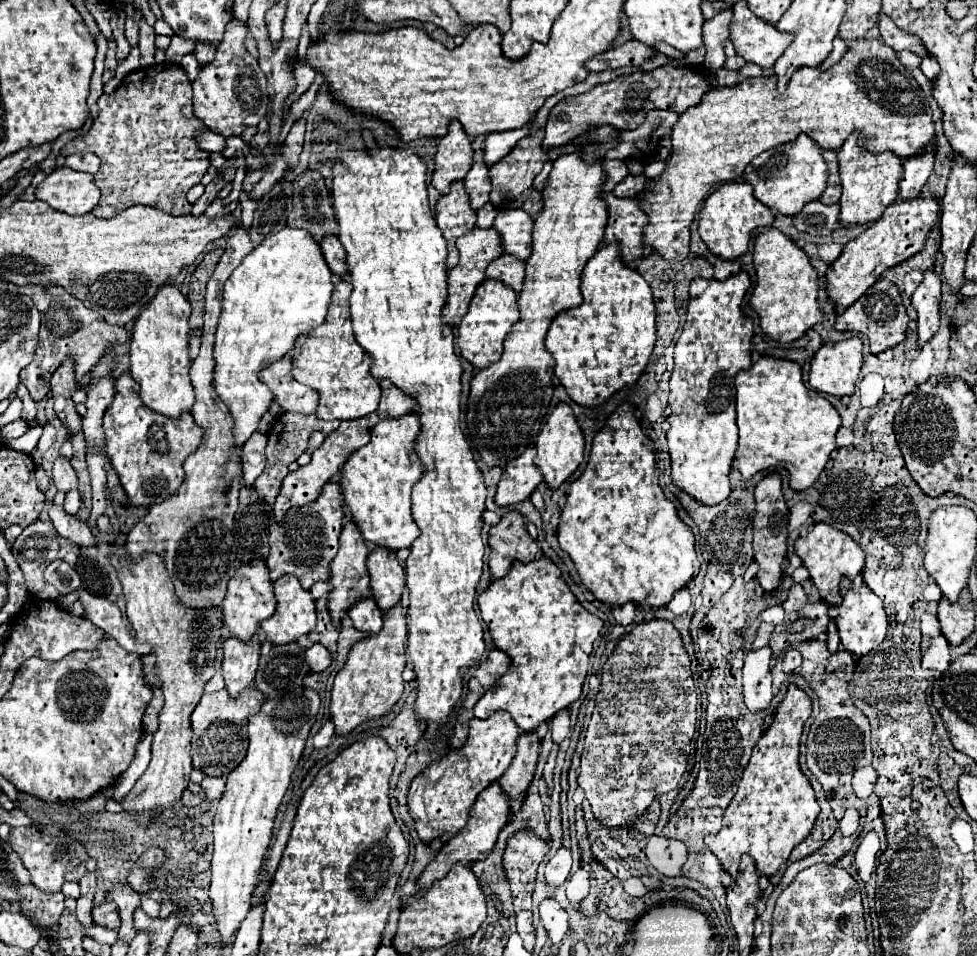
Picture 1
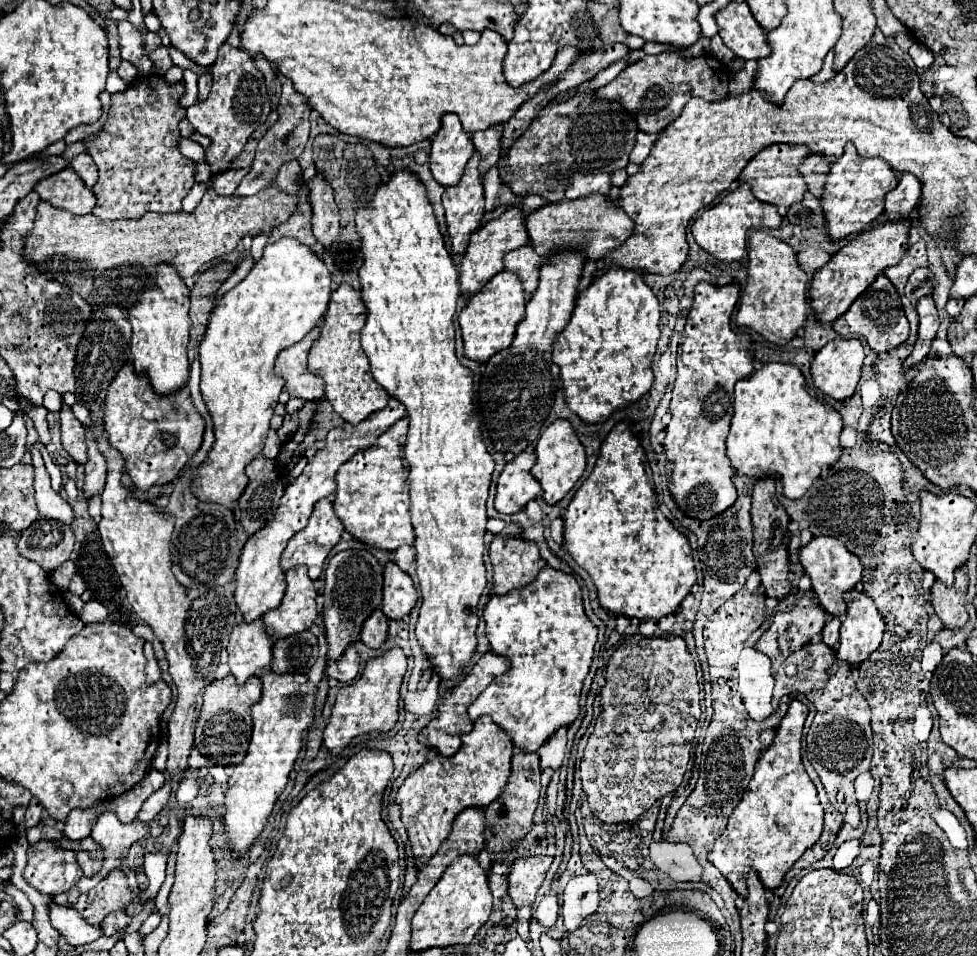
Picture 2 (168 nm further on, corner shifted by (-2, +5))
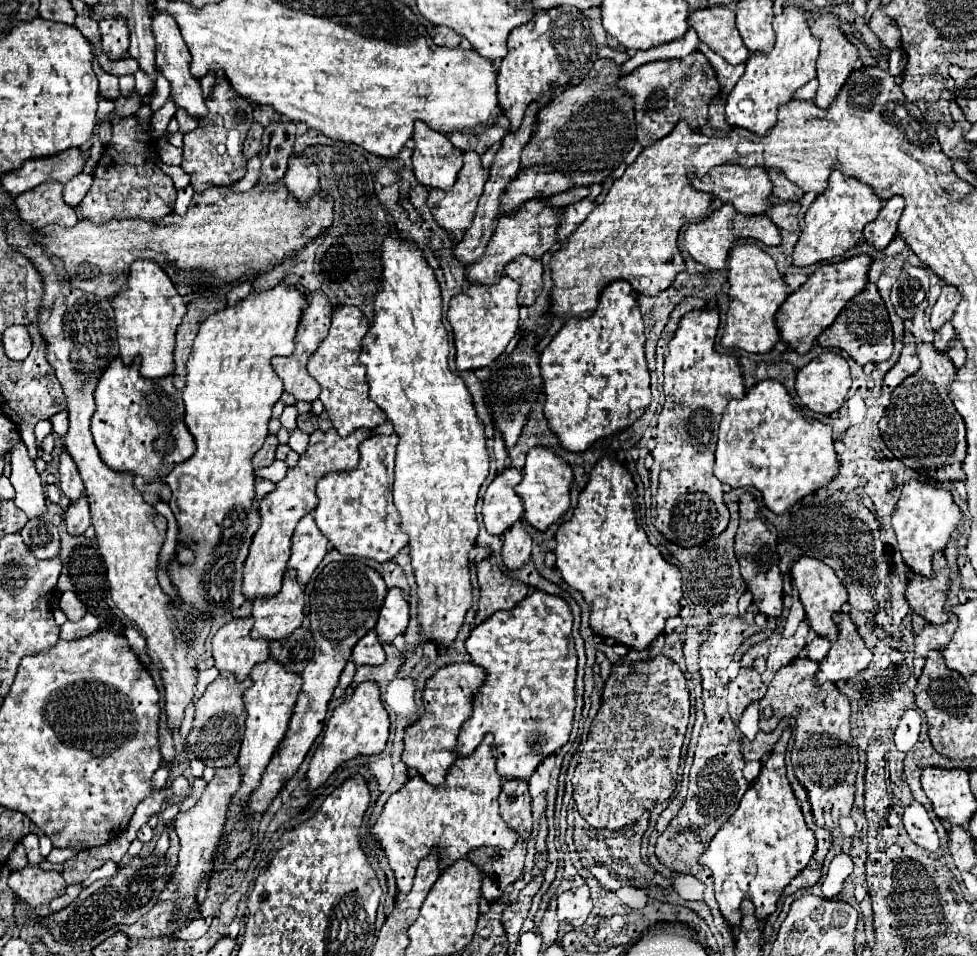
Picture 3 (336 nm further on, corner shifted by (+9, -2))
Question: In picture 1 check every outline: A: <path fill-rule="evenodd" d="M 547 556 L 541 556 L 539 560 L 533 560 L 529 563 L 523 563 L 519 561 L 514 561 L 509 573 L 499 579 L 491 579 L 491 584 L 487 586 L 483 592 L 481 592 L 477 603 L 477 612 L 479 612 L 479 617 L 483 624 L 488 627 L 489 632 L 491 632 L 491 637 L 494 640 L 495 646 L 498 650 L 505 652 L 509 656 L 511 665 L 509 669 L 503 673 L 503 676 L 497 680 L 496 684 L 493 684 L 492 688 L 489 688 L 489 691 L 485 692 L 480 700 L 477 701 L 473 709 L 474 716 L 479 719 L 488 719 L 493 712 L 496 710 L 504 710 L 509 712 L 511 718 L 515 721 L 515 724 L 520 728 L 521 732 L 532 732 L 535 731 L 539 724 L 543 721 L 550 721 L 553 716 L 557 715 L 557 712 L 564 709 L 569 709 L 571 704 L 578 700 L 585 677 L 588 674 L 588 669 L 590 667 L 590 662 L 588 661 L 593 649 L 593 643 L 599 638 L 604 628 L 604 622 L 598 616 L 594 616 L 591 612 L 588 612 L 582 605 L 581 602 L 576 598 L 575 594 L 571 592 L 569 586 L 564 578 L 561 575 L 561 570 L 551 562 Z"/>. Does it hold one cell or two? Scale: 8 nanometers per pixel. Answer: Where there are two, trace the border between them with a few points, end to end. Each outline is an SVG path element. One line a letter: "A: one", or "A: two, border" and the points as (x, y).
A: one

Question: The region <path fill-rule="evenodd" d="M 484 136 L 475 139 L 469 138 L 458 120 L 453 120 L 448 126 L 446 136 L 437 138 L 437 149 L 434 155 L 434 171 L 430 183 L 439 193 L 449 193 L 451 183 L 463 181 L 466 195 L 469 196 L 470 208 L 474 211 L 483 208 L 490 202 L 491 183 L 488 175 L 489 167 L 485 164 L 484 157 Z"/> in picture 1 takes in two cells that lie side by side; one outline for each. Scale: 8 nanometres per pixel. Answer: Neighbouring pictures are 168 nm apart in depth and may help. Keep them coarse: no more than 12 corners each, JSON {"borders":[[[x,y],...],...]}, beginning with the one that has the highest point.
{"borders":[[[458,120],[437,138],[430,183],[449,193],[472,168],[472,138]],[[484,136],[472,139],[473,164],[462,180],[470,208],[490,202]]]}

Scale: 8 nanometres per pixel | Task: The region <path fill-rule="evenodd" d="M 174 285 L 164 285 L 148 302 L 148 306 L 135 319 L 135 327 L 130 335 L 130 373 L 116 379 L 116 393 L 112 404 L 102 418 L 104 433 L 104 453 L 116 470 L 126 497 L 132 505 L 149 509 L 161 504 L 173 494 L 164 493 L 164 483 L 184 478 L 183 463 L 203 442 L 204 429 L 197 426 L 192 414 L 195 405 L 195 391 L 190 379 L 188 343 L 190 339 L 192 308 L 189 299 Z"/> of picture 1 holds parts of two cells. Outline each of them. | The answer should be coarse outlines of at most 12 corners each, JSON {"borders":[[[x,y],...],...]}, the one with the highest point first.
{"borders":[[[164,285],[135,319],[130,375],[146,408],[195,405],[192,308]],[[130,373],[102,418],[104,453],[132,505],[173,494],[203,442],[192,414],[169,418]]]}

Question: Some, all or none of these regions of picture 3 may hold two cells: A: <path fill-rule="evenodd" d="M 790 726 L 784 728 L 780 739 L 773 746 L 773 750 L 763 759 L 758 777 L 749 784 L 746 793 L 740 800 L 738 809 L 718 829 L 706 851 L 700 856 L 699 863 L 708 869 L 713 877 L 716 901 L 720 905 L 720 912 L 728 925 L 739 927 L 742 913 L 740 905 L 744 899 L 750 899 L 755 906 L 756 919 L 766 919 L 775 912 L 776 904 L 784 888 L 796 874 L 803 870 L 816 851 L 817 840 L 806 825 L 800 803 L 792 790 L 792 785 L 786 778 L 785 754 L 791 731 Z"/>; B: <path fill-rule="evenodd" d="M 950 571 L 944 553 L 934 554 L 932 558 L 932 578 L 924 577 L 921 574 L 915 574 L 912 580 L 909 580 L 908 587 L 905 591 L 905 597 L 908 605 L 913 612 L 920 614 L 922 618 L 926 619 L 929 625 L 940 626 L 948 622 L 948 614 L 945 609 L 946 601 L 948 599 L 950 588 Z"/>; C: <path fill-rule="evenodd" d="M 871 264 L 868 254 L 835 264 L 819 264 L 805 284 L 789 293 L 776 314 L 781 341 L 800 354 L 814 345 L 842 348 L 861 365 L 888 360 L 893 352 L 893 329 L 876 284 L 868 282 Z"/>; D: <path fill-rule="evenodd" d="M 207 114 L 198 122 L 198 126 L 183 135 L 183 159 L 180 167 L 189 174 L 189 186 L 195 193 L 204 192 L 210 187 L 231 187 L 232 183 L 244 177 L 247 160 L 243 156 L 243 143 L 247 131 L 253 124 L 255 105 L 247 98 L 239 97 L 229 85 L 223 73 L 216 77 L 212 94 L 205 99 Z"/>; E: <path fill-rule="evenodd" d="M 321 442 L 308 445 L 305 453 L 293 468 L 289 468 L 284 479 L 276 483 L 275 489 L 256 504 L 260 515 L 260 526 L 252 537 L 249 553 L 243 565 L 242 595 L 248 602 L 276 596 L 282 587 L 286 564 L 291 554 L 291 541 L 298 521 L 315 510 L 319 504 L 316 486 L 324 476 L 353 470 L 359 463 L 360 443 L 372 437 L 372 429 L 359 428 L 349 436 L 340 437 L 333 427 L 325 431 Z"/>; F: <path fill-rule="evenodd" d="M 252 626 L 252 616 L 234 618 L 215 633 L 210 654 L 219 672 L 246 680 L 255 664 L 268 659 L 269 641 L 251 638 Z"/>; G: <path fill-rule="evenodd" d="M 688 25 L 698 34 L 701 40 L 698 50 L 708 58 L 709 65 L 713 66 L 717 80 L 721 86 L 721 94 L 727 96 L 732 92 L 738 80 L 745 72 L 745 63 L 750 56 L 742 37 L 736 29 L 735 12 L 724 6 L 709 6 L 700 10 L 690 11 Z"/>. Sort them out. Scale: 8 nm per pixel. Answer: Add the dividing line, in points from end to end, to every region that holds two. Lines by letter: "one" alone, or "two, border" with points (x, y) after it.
A: one
B: one
C: two, border (868, 282), (841, 308), (831, 324), (817, 337), (817, 344)
D: one
E: one
F: one
G: two, border (701, 41), (730, 63), (744, 64)

